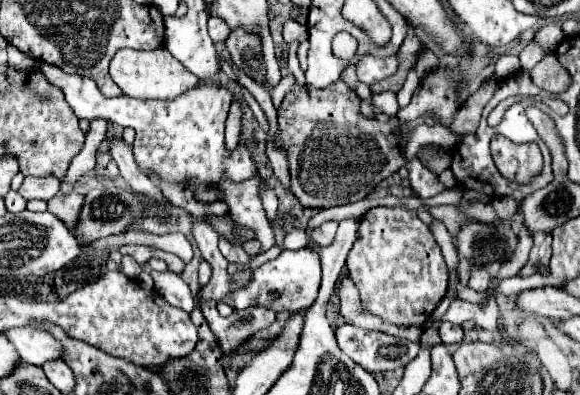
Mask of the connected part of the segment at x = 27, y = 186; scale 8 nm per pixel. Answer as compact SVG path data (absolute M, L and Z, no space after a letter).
M26 177L24 183L20 185L18 193L26 201L32 201L32 199L48 201L58 191L58 187L60 187L58 177Z

